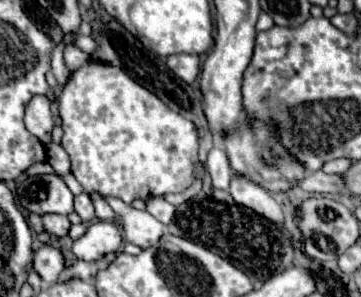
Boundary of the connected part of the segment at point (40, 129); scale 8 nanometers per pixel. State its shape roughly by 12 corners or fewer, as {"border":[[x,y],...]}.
{"border":[[34,96],[24,124],[42,144],[54,126],[46,96]]}

